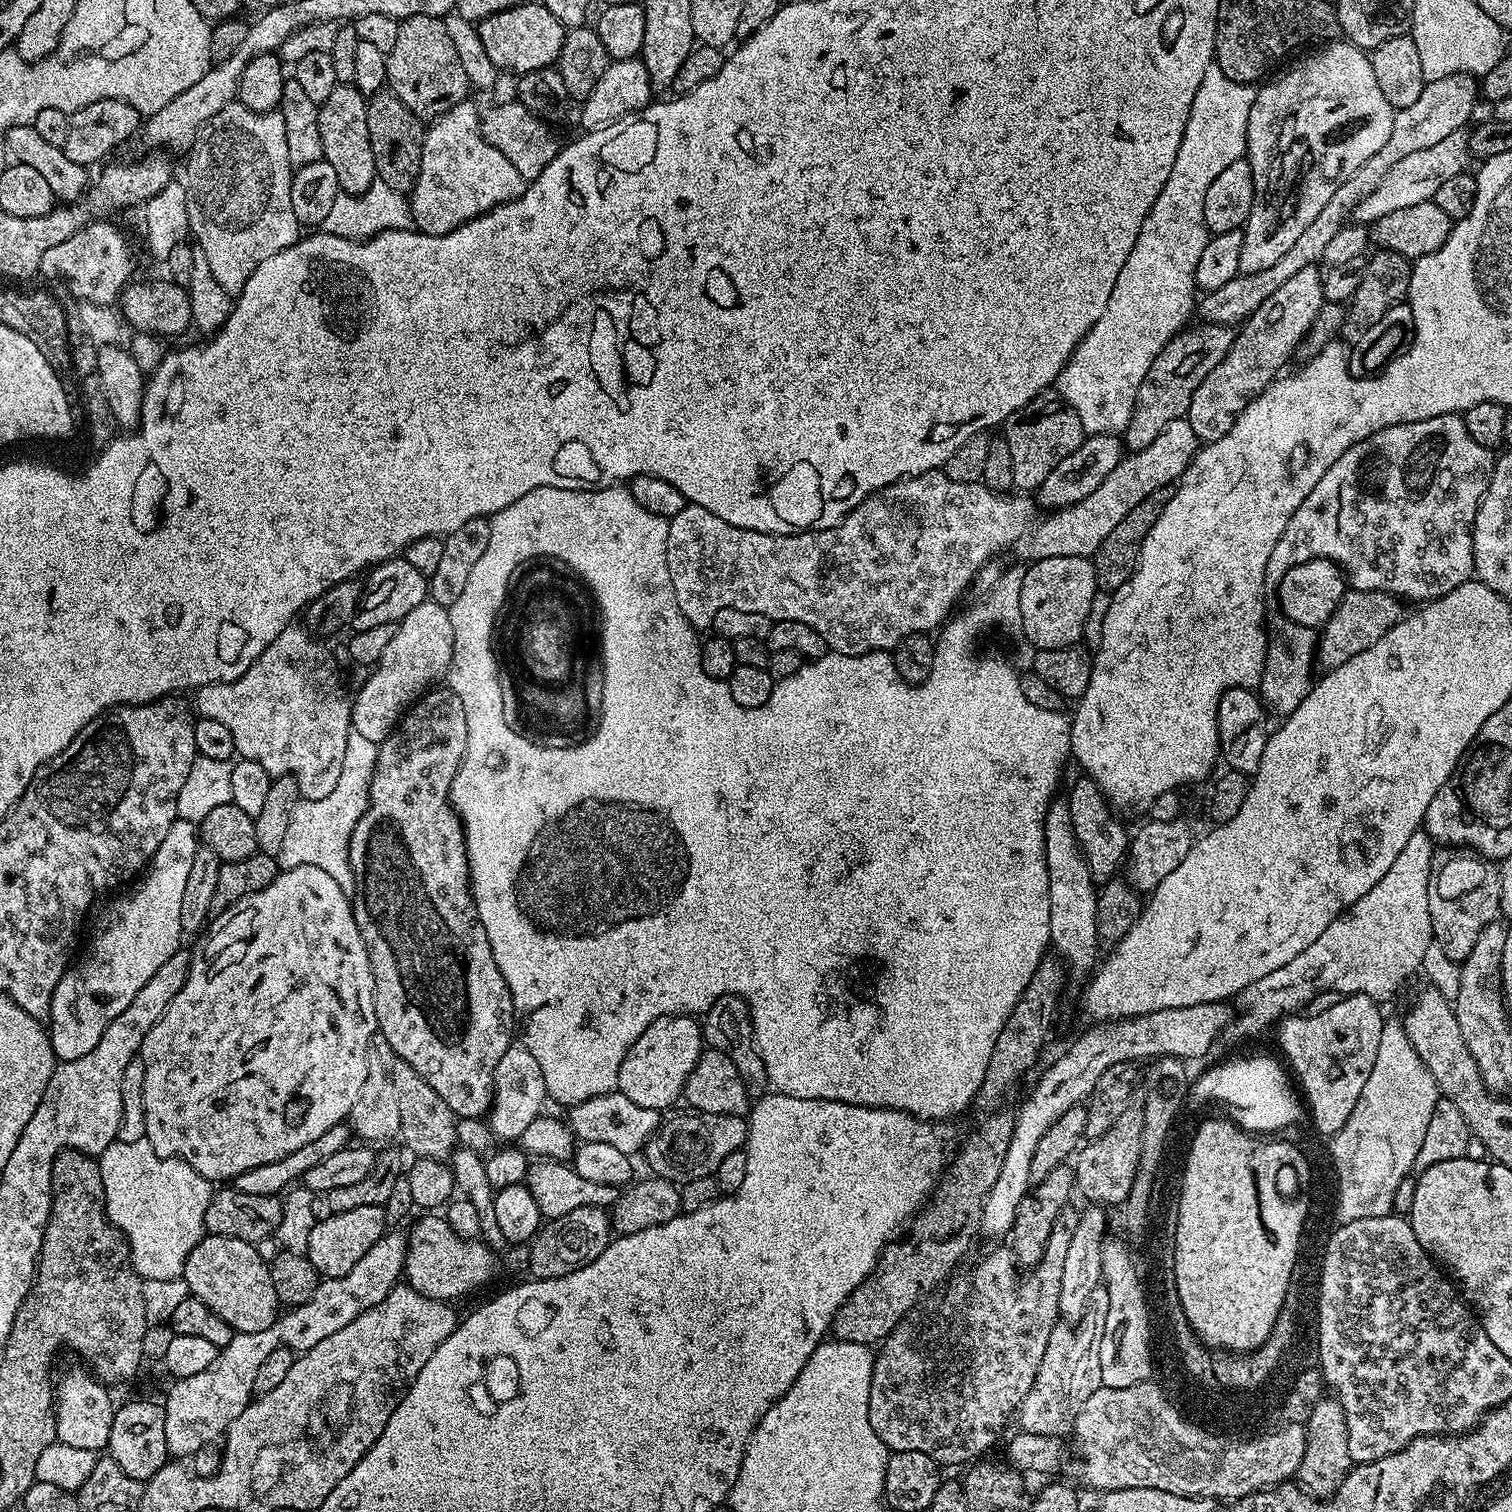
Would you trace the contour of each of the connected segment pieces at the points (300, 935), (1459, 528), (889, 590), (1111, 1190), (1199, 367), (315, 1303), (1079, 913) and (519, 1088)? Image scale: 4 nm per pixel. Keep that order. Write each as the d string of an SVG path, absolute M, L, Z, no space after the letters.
M316 864L284 868L270 886L257 887L256 891L243 896L215 918L216 921L213 919L207 925L204 940L198 941L196 948L191 949L192 961L186 986L174 994L162 1018L154 1022L138 1056L144 1062L146 1137L150 1146L159 1156L180 1157L211 1182L232 1182L238 1174L254 1166L278 1162L278 1158L306 1146L306 1142L322 1138L326 1130L341 1123L351 1113L366 1082L368 1043L377 1035L378 1029L374 1010L374 974L370 970L368 951L352 913L349 893L344 892L326 870L318 870Z
M1460 414L1435 416L1378 430L1365 440L1351 444L1332 463L1330 470L1322 474L1314 490L1306 494L1298 510L1294 510L1288 519L1280 540L1272 547L1264 575L1269 581L1277 582L1291 567L1306 563L1308 544L1312 544L1312 528L1320 528L1324 520L1328 520L1328 524L1336 524L1336 520L1340 520L1340 524L1356 520L1356 524L1348 524L1348 528L1356 528L1356 532L1360 532L1360 524L1364 524L1364 520L1380 520L1380 536L1404 536L1404 528L1408 528L1408 540L1416 536L1416 540L1424 540L1424 544L1432 544L1432 536L1436 536L1436 544L1444 544L1440 552L1452 552L1452 564L1460 564L1460 560L1464 560L1464 572L1474 572L1468 564L1468 556L1472 552L1472 524L1492 477L1493 463L1493 453L1470 438L1464 417Z
M937 470L934 472L923 472L921 476L909 476L902 480L897 480L894 484L888 484L884 488L880 489L879 492L874 492L872 495L867 496L862 503L855 508L854 511L848 513L847 516L844 517L843 520L840 521L839 524L836 525L835 528L822 528L816 531L806 531L806 532L792 532L791 534L776 534L770 532L759 532L758 530L746 530L745 528L739 528L738 526L730 526L730 522L722 522L722 518L716 517L715 520L712 520L714 514L710 513L710 510L705 510L704 512L700 512L702 506L698 506L697 504L690 504L685 503L684 508L678 514L674 514L668 520L668 537L666 538L666 562L668 563L668 569L670 570L670 582L674 586L674 594L678 598L678 606L682 610L682 614L687 618L688 623L692 625L692 627L696 630L705 630L711 629L712 627L712 619L714 618L714 614L718 610L722 610L723 608L733 608L734 610L750 610L751 612L757 612L758 614L766 614L769 618L775 622L778 620L793 620L794 622L806 622L806 626L810 626L820 637L824 640L825 645L829 649L841 652L842 654L850 654L851 656L860 656L863 652L870 652L873 650L892 650L895 649L897 644L901 644L907 636L915 636L917 634L928 634L931 633L933 630L931 628L939 629L941 625L945 623L949 619L950 613L953 611L952 603L955 602L956 599L959 598L960 595L963 594L967 588L970 588L970 585L976 579L976 573L979 572L980 567L983 564L987 564L989 559L995 557L997 555L996 551L999 548L1008 548L1011 544L1016 544L1019 542L1020 539L1023 538L1024 535L1028 532L1028 527L1032 524L1032 504L1030 501L1027 500L1027 495L1024 494L1016 494L1020 496L1012 496L1013 494L1001 494L995 492L994 489L988 488L982 482L977 482L974 484L967 484L966 482L954 482L953 480L948 477L947 474L943 470Z
M1136 1094L1124 1105L1122 1114L1112 1123L1110 1130L1106 1130L1106 1134L1102 1134L1096 1140L1085 1143L1082 1151L1075 1157L1074 1171L1079 1195L1081 1192L1088 1202L1096 1204L1108 1202L1123 1205L1127 1201L1140 1165L1143 1125L1144 1097Z
M1200 322L1197 328L1185 327L1172 337L1170 343L1154 358L1148 377L1142 382L1140 395L1136 398L1136 408L1132 411L1132 423L1124 427L1122 444L1129 453L1146 450L1154 438L1170 422L1185 419L1190 410L1194 390L1202 386L1206 374L1226 358L1234 342L1236 332L1229 325Z
M390 1230L380 1237L348 1274L321 1279L308 1301L295 1305L285 1311L288 1313L281 1313L277 1317L283 1337L281 1347L298 1354L304 1353L324 1338L344 1329L366 1309L380 1305L403 1275L406 1252L407 1235L400 1230Z
M1060 798L1053 799L1044 819L1044 853L1048 862L1048 885L1050 886L1051 943L1054 948L1057 948L1055 951L1062 957L1071 979L1073 976L1074 979L1083 981L1098 964L1098 956L1096 960L1098 888L1080 852L1080 844L1076 840L1070 822L1070 810L1067 803Z
M509 1046L496 1067L494 1103L486 1116L489 1130L499 1141L517 1141L523 1137L526 1126L530 1126L530 1122L534 1122L536 1117L541 1115L543 1108L540 1107L543 1106L547 1096L544 1075L534 1054L530 1054L530 1050L523 1046Z

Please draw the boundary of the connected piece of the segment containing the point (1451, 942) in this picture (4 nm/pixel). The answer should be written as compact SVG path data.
M1464 854L1439 865L1428 893L1432 914L1432 934L1449 958L1463 962L1474 950L1478 936L1501 915L1502 882L1499 867L1479 854Z

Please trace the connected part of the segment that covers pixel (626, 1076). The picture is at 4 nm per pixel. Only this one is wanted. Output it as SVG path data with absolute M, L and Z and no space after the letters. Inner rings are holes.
M695 1015L660 1016L650 1022L650 1026L646 1026L646 1030L642 1030L640 1037L628 1047L624 1060L614 1072L615 1087L626 1094L630 1102L638 1102L638 1106L657 1110L668 1108L675 1100L681 1099L686 1078L705 1048L702 1024Z

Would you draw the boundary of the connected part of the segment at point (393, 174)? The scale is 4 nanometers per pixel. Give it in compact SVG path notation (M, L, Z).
M381 90L368 100L367 130L370 131L377 179L405 194L411 193L421 166L425 123L390 90Z

